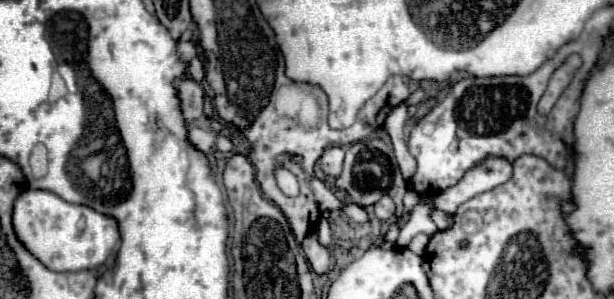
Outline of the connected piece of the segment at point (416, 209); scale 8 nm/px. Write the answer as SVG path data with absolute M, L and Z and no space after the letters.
M417 204L417 206L413 206L413 210L409 214L409 222L400 229L396 243L408 244L419 232L435 234L437 232L437 226L429 218L429 212L431 212L431 206L429 204Z

